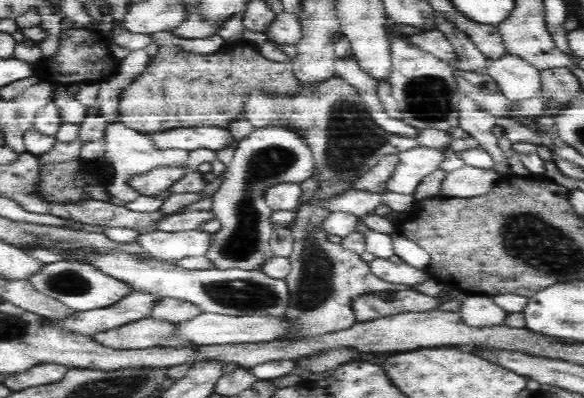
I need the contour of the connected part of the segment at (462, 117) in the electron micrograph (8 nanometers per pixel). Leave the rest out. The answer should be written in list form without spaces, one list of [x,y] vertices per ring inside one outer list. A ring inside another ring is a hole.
[[[466,95],[460,101],[459,127],[466,131],[469,139],[452,139],[447,149],[464,151],[474,146],[481,146],[493,158],[493,167],[501,174],[509,174],[509,165],[505,153],[499,147],[499,139],[493,134],[496,118],[489,115]]]

